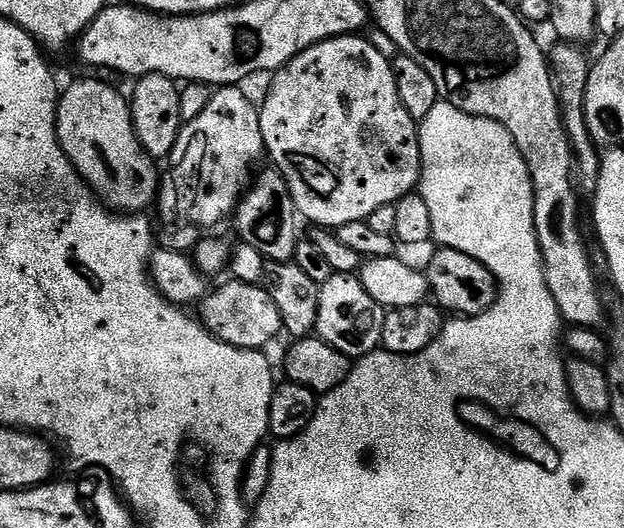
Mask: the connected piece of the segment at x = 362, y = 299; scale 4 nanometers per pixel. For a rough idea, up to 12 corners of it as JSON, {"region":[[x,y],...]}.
{"region":[[359,276],[320,287],[315,336],[350,359],[381,348],[385,312]]}

